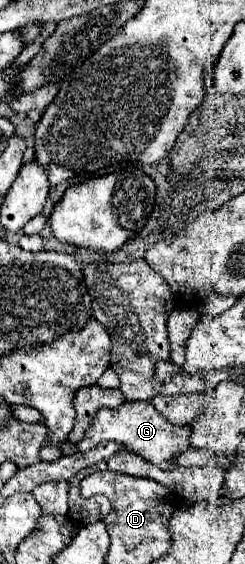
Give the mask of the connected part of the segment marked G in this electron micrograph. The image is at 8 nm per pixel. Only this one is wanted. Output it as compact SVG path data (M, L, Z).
M123 401L119 407L109 409L103 407L95 413L83 441L77 443L77 451L85 453L97 447L101 441L117 441L127 445L129 451L139 453L153 465L161 469L173 469L175 465L171 459L189 447L189 437L191 437L191 427L189 425L173 425L169 423L149 401Z

